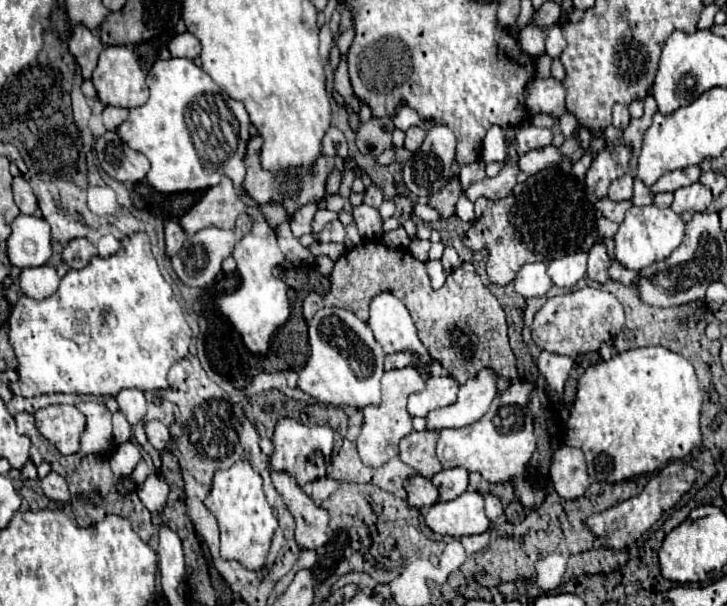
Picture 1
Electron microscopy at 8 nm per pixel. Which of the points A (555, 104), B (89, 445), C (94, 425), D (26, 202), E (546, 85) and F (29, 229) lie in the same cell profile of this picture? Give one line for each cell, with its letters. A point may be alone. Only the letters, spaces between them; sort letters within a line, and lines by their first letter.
A E
B C
D
F

